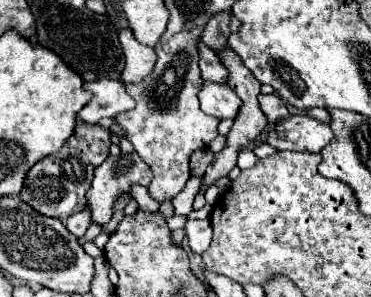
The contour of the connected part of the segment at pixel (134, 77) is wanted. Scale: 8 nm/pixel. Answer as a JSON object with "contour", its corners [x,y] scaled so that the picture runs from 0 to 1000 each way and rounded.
{"contour":[[[350,94],[323,101],[323,148],[340,182],[340,229],[329,249],[334,276],[383,276],[388,256],[399,256],[420,209],[420,175],[369,138]]]}

